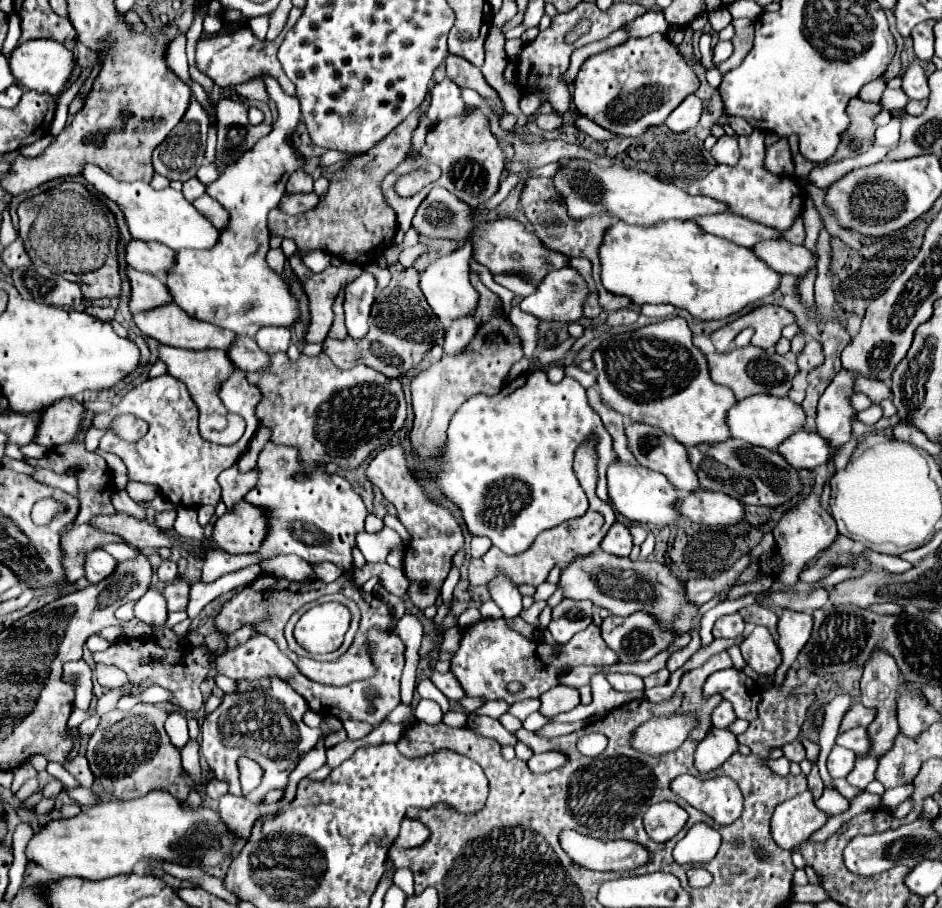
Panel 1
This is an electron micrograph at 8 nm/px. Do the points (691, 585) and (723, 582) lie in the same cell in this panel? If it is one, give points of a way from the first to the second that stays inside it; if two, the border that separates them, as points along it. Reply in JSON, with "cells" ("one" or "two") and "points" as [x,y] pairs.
{"cells":"one","points":[[707,586]]}

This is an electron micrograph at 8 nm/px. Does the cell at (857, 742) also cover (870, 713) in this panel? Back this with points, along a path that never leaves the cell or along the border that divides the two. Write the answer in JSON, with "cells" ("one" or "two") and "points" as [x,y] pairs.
{"cells":"two","points":[[840,734],[843,734],[843,732],[851,730],[851,728],[854,727],[863,727],[866,729]]}

